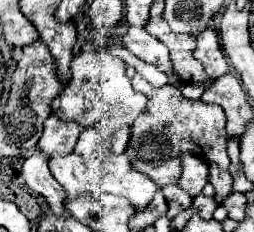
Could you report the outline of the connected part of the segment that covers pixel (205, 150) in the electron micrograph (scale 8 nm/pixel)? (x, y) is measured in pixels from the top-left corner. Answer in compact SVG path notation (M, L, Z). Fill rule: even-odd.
M135 74L133 78L133 88L143 92L147 96L147 106L145 110L139 114L139 118L133 122L131 126L131 140L139 140L139 138L145 138L145 136L151 136L153 138L153 148L131 148L131 140L129 140L129 148L125 150L125 154L131 158L131 164L147 174L155 184L159 186L167 186L167 184L175 184L181 176L181 164L179 164L179 154L181 152L191 152L191 154L197 154L201 158L205 158L207 162L215 162L219 164L221 168L229 168L229 156L227 156L227 130L225 130L225 112L223 108L219 108L217 104L205 104L201 100L189 100L185 96L179 94L179 90L171 84L163 86L163 88L153 88L147 80L143 80L139 74Z

